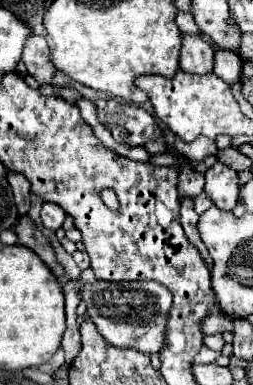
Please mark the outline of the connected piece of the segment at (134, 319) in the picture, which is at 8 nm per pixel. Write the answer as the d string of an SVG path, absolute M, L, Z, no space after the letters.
M95 280L77 288L87 304L87 314L101 336L115 348L135 348L155 354L165 344L165 324L171 308L171 292L157 282L105 282Z

